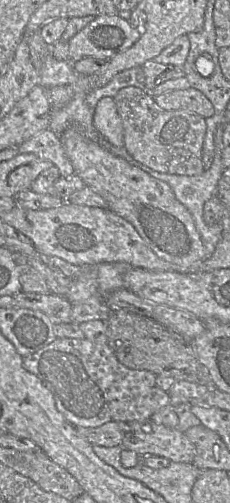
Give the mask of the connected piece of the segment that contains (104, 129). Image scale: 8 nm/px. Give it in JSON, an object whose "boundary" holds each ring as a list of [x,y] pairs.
{"boundary":[[[102,97],[93,110],[93,126],[109,143],[124,145],[123,125],[113,97]]]}

